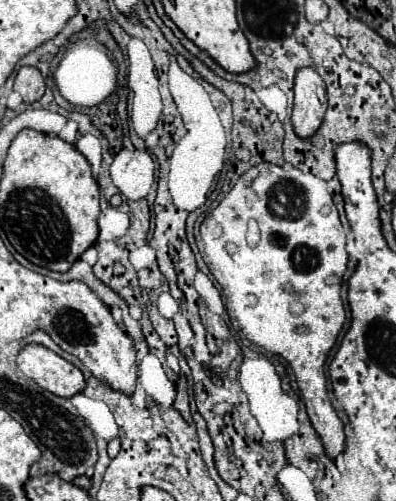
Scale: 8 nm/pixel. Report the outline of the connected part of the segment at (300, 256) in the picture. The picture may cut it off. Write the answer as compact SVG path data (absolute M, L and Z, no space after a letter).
M259 163L245 171L211 215L205 217L201 223L201 239L205 243L203 259L221 287L227 311L237 317L243 335L251 343L289 361L311 425L315 427L327 457L337 459L337 455L345 451L345 429L327 397L325 368L327 355L345 323L341 283L347 271L349 255L345 251L345 231L339 221L339 211L327 191L327 183L291 165L279 167Z

